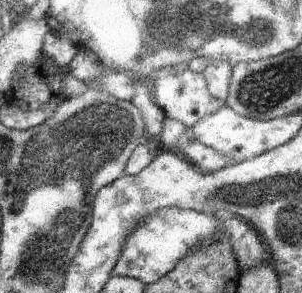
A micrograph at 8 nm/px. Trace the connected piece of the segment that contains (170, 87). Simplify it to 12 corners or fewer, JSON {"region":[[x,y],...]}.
{"region":[[163,68],[152,76],[167,118],[192,127],[225,102],[202,73]]}

